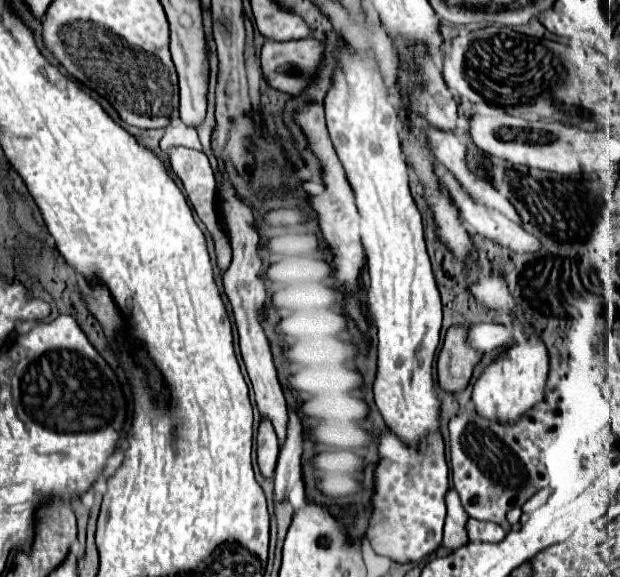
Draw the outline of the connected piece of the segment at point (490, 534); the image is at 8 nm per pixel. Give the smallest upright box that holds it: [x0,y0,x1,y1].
[466,519,506,541]

